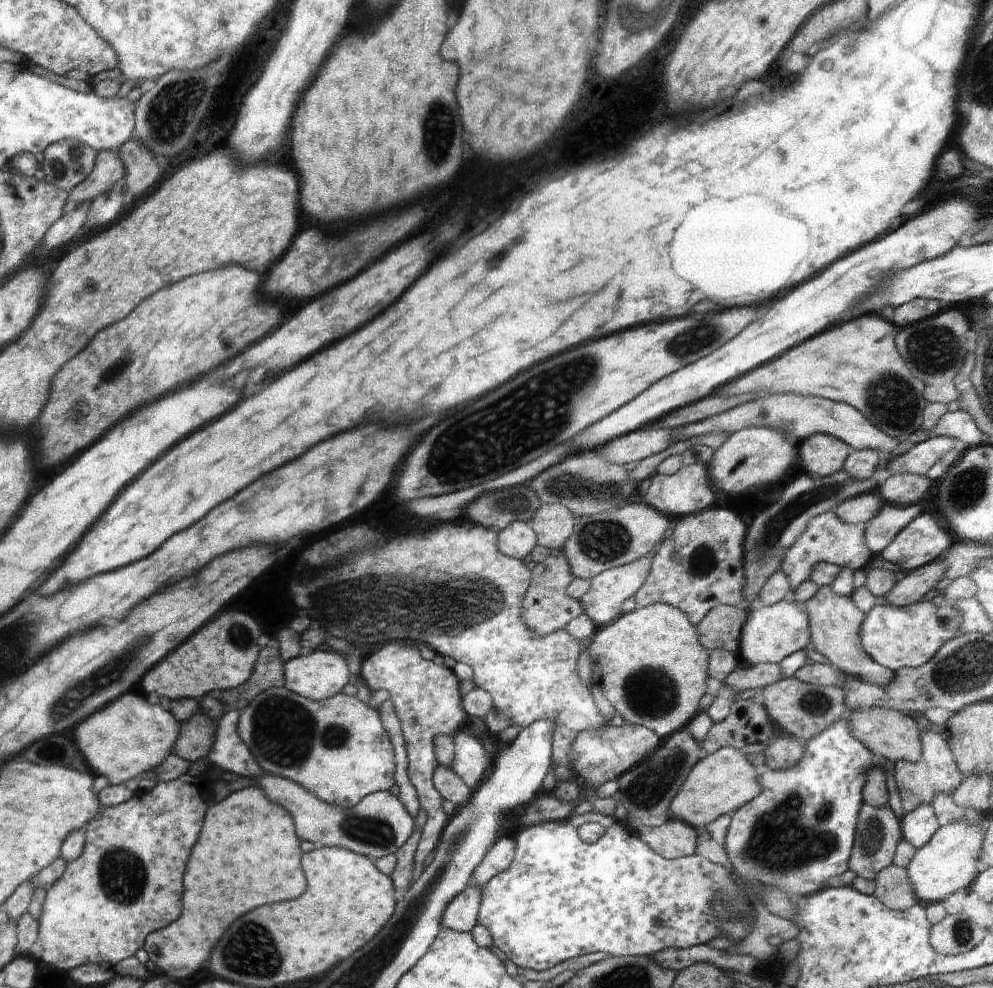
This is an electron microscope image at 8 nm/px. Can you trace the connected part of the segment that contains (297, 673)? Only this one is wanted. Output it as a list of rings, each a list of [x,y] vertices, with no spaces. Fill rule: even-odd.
[[[331,650],[303,651],[284,666],[284,686],[315,701],[338,694],[348,684],[346,660],[340,653]]]

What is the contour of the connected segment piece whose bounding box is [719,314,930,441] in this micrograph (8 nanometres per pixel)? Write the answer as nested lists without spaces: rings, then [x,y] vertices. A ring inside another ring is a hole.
[[[870,314],[860,316],[838,328],[832,327],[828,332],[808,338],[774,361],[765,362],[744,377],[736,378],[719,393],[724,396],[757,394],[762,397],[774,393],[820,396],[855,407],[884,434],[906,440],[921,428],[930,403],[923,397],[924,382],[918,380],[904,364],[896,348],[896,336],[898,330],[886,319]]]

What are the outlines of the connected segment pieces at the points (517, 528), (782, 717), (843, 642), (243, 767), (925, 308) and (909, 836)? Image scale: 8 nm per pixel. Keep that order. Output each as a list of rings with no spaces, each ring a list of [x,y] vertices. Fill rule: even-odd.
[[[512,522],[512,525],[497,532],[499,550],[512,558],[526,558],[536,546],[534,531],[530,522]]]
[[[793,676],[766,685],[760,697],[776,724],[788,734],[802,740],[812,740],[820,736],[834,722],[846,720],[850,716],[846,706],[845,689],[836,688],[836,686],[812,685],[800,682]]]
[[[830,585],[818,586],[818,592],[803,605],[810,619],[811,647],[823,654],[832,665],[850,676],[856,676],[857,682],[888,686],[894,680],[894,671],[877,663],[864,650],[860,642],[860,628],[867,615],[862,607],[852,602],[850,596],[836,596]]]
[[[230,708],[224,718],[218,721],[218,738],[210,756],[206,758],[208,764],[216,765],[222,770],[235,772],[238,776],[258,778],[265,772],[260,768],[248,746],[242,742],[239,733],[239,719],[241,711]]]
[[[914,298],[914,300],[900,305],[894,310],[892,322],[896,322],[896,326],[904,328],[904,326],[910,326],[914,322],[936,316],[936,314],[952,307],[949,303],[940,300]]]
[[[922,804],[904,814],[900,826],[903,839],[915,849],[922,848],[940,827],[934,809],[928,804]]]

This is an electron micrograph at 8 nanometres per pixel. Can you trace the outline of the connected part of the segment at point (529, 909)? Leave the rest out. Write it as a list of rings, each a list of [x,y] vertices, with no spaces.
[[[568,820],[542,822],[514,833],[518,840],[515,860],[508,870],[499,872],[482,887],[477,924],[491,931],[496,948],[520,970],[531,968],[540,972],[574,956],[594,952],[651,957],[667,948],[706,945],[722,934],[714,912],[716,902],[736,904],[732,908],[738,914],[750,912],[750,904],[742,900],[728,867],[696,853],[676,860],[662,858],[623,822],[617,821],[605,829],[598,842],[592,844],[584,842]]]

